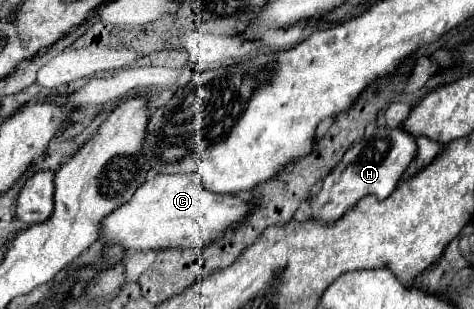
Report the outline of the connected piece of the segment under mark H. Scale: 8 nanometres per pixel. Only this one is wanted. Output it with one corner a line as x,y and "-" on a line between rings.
378,127
372,137
356,141
344,155
344,159
326,175
322,181
322,189
310,197
312,219
322,223
332,223
340,219
348,209
352,209
362,197
376,195
378,199
386,199
394,187
398,185
402,173
414,161
418,151
416,139
398,127

